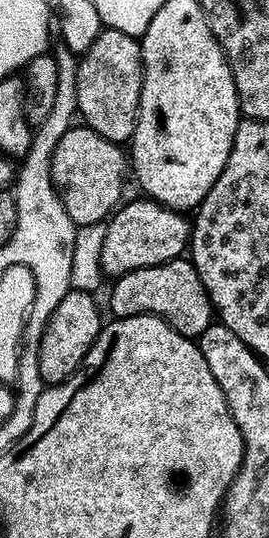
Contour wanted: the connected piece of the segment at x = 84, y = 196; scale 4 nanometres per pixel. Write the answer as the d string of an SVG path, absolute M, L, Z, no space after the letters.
M77 123L55 144L49 177L62 207L77 227L102 224L114 212L109 206L109 147L113 143L88 125Z

